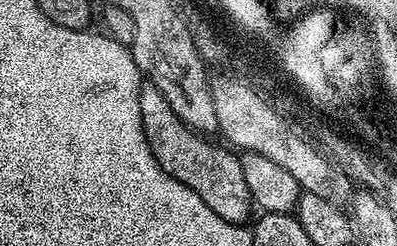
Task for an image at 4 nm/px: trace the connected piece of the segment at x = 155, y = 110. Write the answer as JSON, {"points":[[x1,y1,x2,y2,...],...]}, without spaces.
{"points":[[141,85,138,108,142,118,144,139,148,141,152,155,156,157,156,163,171,178,186,184,186,188,198,192,198,196,206,200,206,208,210,208,210,212,218,212,222,220,237,224,247,223,249,221,247,218,253,217,254,203,242,174,239,157,231,149,223,150,222,147,208,142,212,140,192,130,182,120,178,120,178,116,174,116,174,112,166,104,156,86]]}

